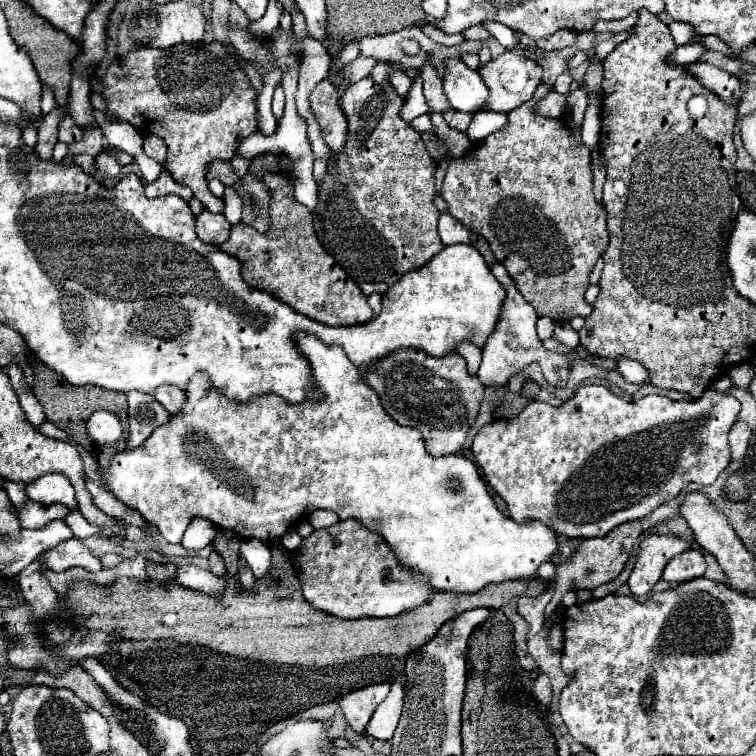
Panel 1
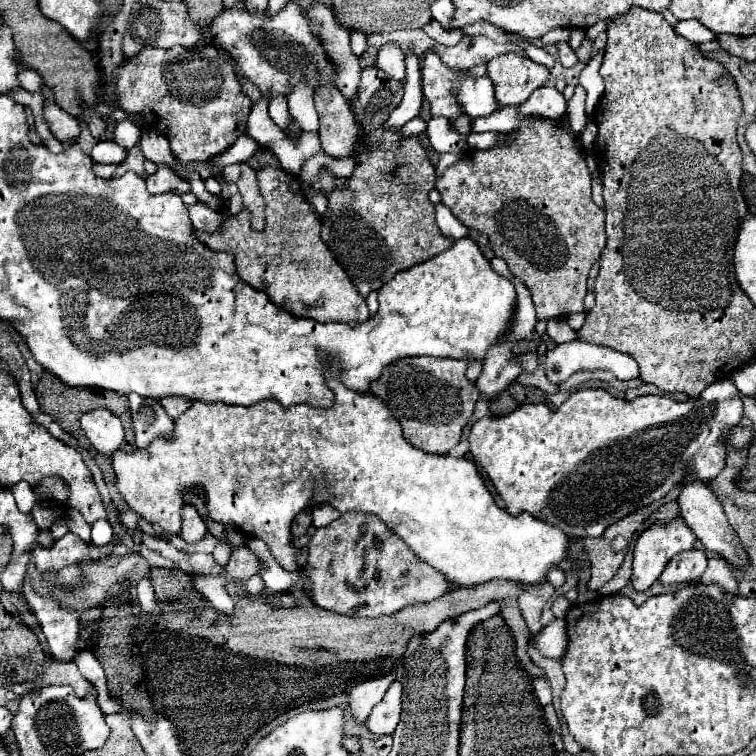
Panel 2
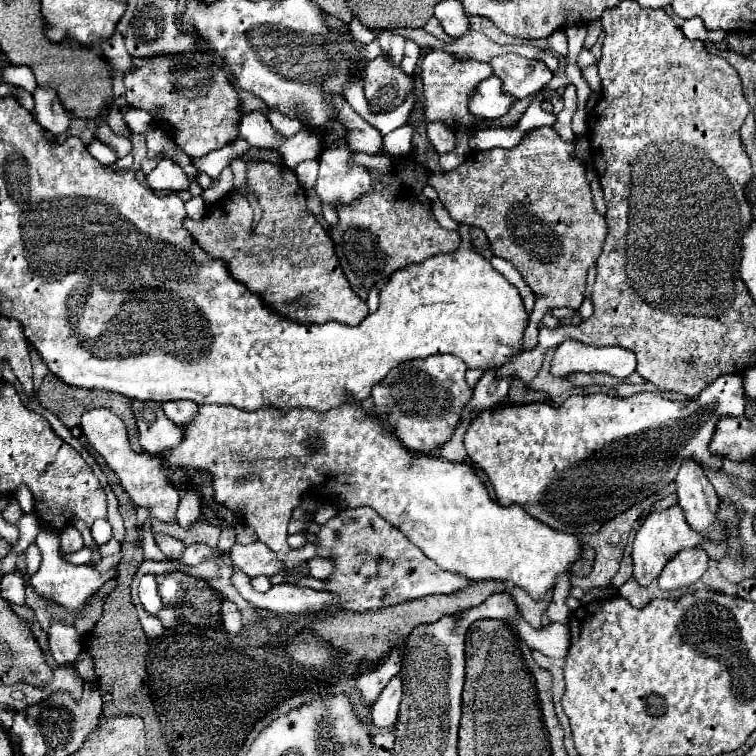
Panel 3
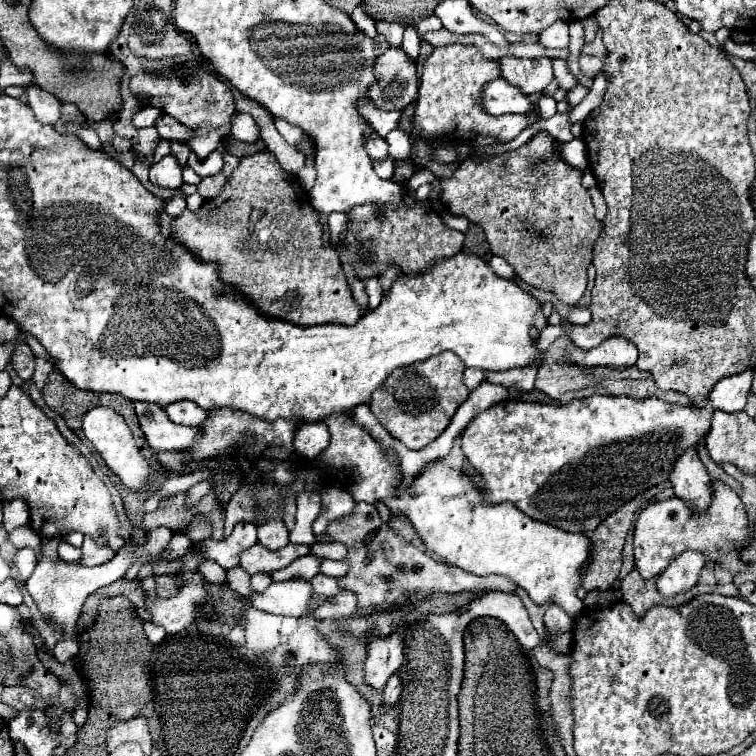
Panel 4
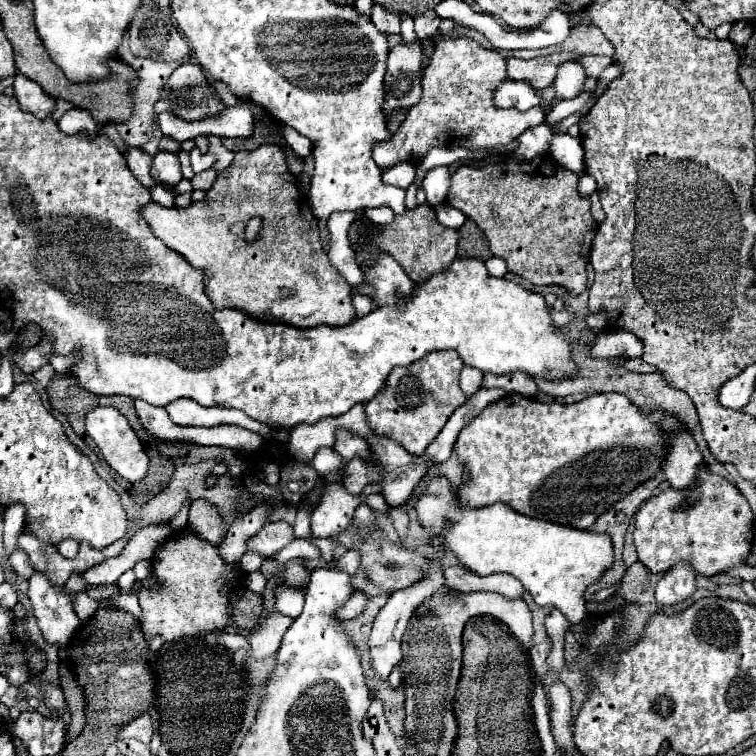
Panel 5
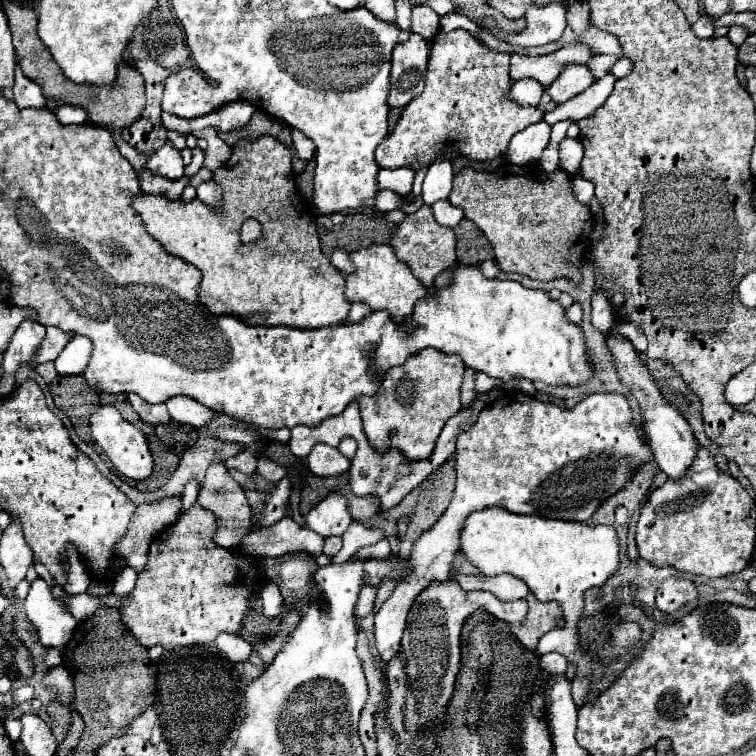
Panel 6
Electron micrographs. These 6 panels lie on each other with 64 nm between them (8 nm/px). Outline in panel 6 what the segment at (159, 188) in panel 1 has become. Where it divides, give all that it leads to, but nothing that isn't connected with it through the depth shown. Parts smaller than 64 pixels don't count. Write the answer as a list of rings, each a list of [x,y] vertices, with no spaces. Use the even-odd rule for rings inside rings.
[[[166,142],[160,150],[156,150],[146,166],[152,170],[152,174],[160,174],[170,180],[178,180],[184,176],[184,162],[178,148],[174,148],[170,142]]]

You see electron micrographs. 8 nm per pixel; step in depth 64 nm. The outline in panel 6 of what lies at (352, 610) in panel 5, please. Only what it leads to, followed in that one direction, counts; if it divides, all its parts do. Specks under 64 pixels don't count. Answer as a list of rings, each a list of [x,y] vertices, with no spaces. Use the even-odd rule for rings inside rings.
[[[366,586],[366,590],[362,590],[362,592],[360,592],[358,606],[356,606],[356,616],[364,618],[364,616],[372,614],[377,591],[378,588],[376,588],[376,586]]]

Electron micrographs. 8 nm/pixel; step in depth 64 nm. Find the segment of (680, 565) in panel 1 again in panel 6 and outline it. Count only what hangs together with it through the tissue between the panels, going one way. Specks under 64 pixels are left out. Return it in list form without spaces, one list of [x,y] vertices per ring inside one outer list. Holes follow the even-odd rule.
[[[668,578],[658,588],[656,606],[662,614],[672,614],[696,598],[696,586],[688,578]]]

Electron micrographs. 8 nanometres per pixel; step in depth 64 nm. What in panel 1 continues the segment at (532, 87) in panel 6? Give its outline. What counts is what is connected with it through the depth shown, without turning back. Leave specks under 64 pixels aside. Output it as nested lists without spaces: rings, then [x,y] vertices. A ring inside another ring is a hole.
[[[448,60],[448,70],[444,74],[444,92],[452,108],[460,112],[482,112],[482,102],[488,98],[486,84],[480,74],[468,68],[462,60]]]

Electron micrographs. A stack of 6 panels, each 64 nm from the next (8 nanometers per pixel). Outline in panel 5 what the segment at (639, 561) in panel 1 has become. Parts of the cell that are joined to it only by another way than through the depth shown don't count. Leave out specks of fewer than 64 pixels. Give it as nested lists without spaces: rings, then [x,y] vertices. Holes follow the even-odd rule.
[[[702,462],[698,470],[708,470],[708,480],[696,478],[694,486],[686,490],[674,490],[668,488],[660,492],[658,496],[646,500],[636,514],[636,528],[634,528],[634,544],[638,552],[638,560],[650,570],[650,572],[666,572],[678,562],[688,562],[696,574],[722,574],[730,568],[736,568],[746,562],[752,540],[754,540],[754,514],[750,510],[748,500],[742,496],[742,492],[726,478],[712,474],[710,466]]]

